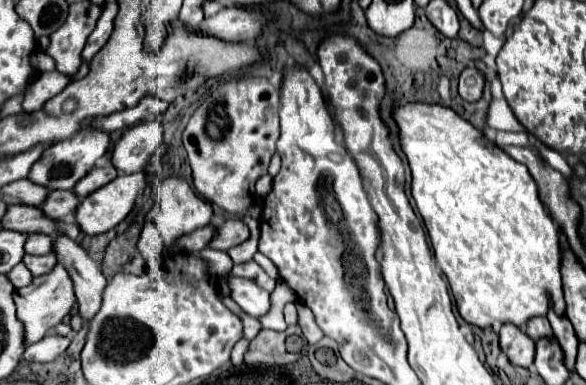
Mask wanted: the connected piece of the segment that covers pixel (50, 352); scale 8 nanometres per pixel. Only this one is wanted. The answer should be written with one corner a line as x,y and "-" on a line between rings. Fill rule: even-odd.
50,333
44,339
40,339
38,343
28,345
24,351
24,359
30,363
48,363
48,361
54,361
56,357
60,357
68,349
68,345
70,345
68,337

